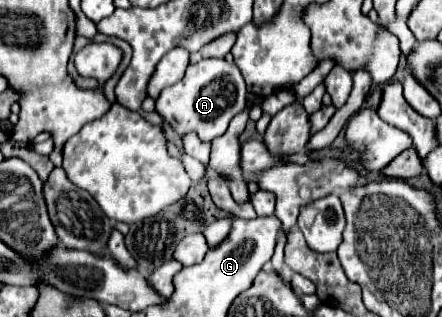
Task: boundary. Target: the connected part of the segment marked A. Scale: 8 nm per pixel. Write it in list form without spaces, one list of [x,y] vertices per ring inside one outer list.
[[[215,58],[201,60],[187,66],[183,80],[161,90],[159,98],[155,100],[155,110],[179,138],[185,132],[197,132],[199,140],[211,142],[213,138],[225,134],[225,128],[229,128],[233,116],[245,108],[245,90],[243,76],[235,64]]]

